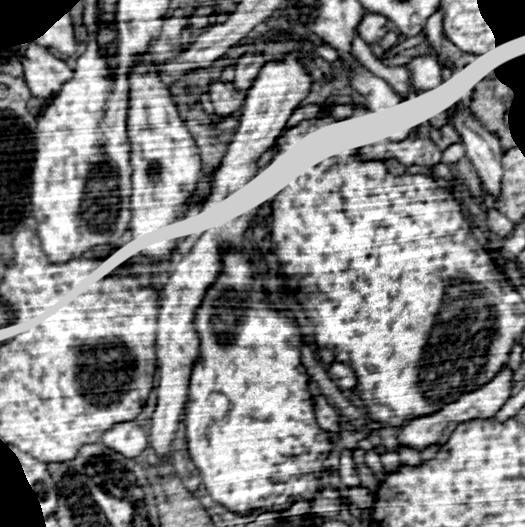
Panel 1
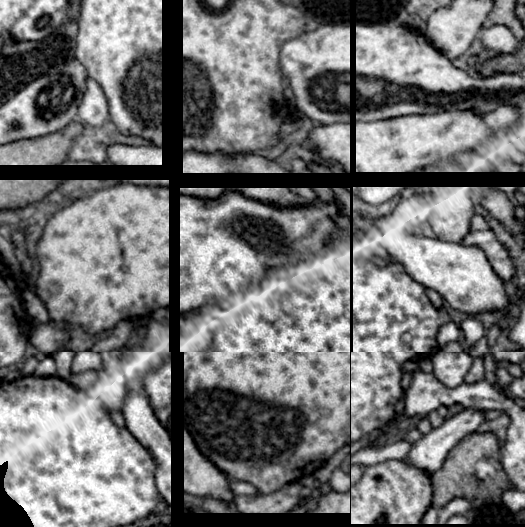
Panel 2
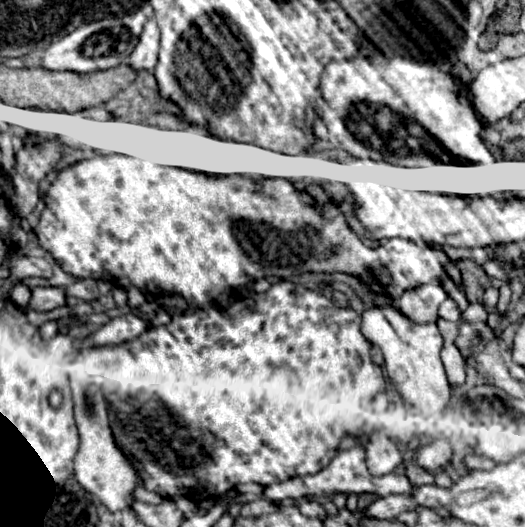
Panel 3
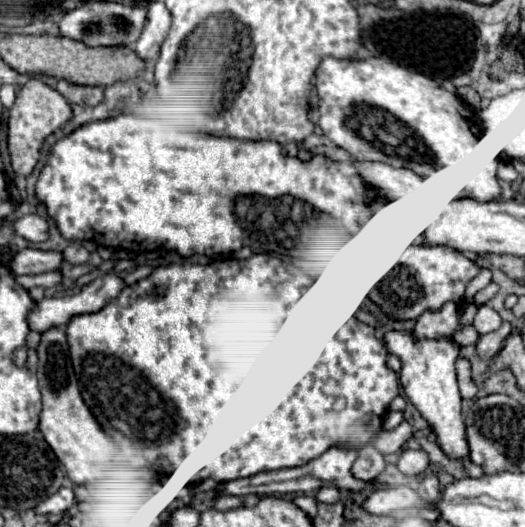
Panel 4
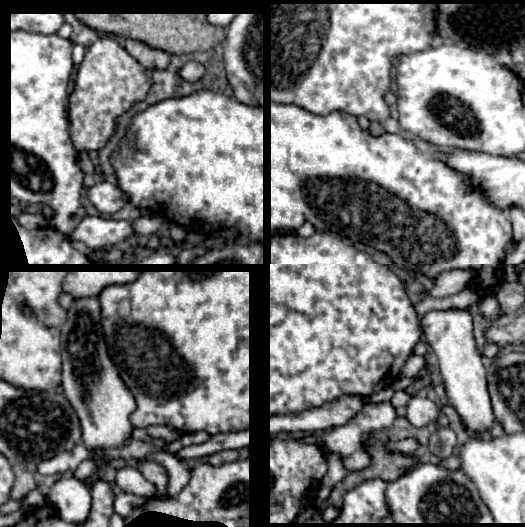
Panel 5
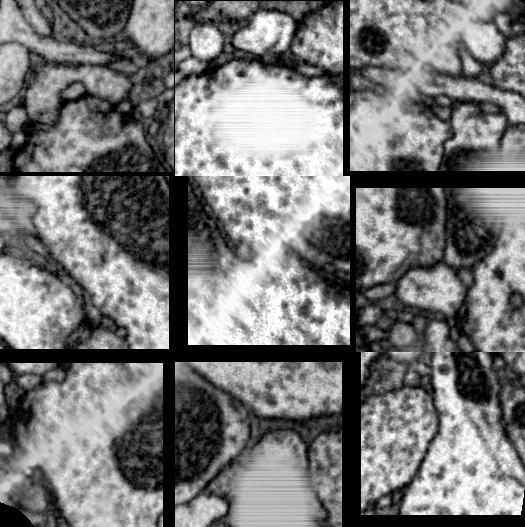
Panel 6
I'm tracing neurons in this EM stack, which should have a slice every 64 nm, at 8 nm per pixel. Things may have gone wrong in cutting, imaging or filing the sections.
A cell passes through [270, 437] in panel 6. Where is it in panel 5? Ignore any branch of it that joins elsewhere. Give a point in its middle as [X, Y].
[193, 71]

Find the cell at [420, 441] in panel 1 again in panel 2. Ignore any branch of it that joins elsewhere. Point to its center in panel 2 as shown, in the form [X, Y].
[195, 474]

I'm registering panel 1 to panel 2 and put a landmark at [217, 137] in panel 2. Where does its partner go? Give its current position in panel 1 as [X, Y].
[145, 330]

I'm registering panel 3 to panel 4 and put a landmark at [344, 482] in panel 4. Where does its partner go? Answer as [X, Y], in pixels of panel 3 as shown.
[359, 485]

